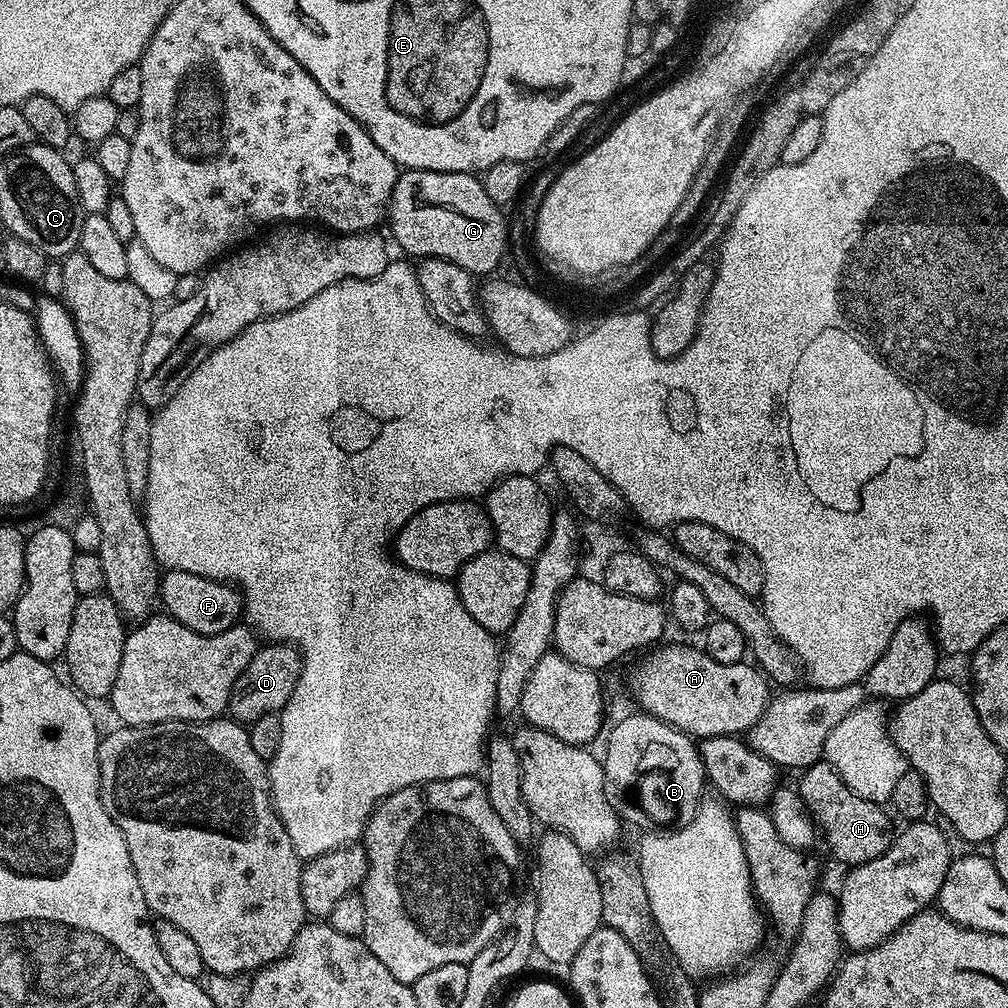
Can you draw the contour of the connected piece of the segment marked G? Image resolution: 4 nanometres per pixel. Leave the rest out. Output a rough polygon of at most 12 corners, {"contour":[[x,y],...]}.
{"contour":[[404,170],[391,239],[473,277],[500,264],[501,205],[470,172]]}

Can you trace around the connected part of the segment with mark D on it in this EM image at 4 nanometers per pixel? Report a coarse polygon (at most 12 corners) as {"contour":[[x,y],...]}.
{"contour":[[293,645],[257,647],[227,715],[249,726],[283,712],[301,674]]}

